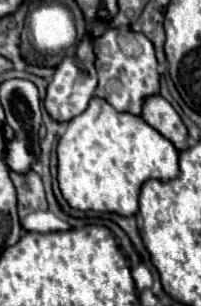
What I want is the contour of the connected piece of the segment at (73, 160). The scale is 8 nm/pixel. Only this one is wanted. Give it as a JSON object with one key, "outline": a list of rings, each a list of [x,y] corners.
{"outline":[[[93,98],[83,114],[73,118],[73,122],[67,124],[67,130],[61,132],[59,144],[57,144],[57,158],[59,158],[59,188],[63,198],[69,202],[75,210],[95,210],[95,212],[115,212],[121,216],[135,216],[137,210],[137,196],[143,182],[155,178],[161,182],[173,180],[179,174],[177,158],[179,152],[175,146],[157,134],[147,122],[141,118],[133,118],[133,114],[117,114],[105,100]]]}

